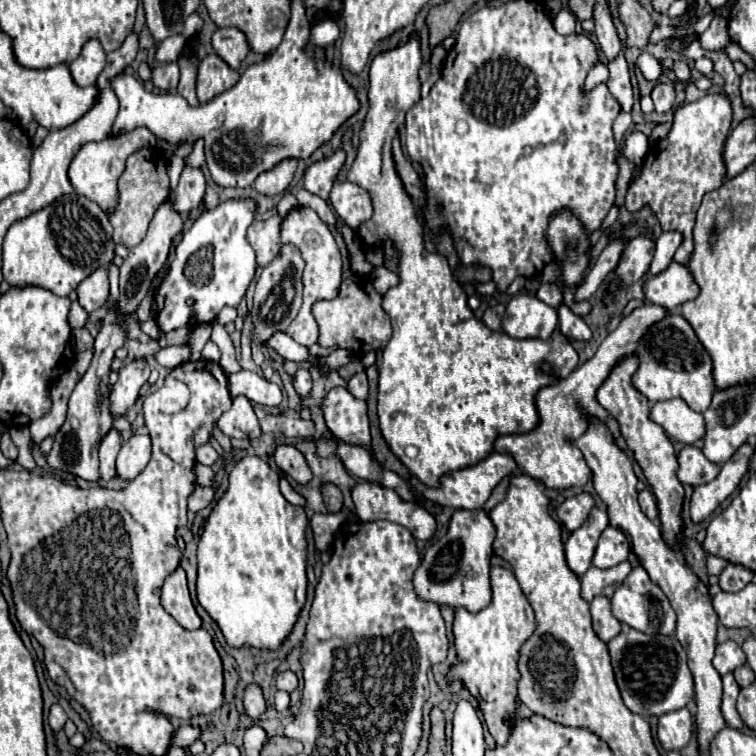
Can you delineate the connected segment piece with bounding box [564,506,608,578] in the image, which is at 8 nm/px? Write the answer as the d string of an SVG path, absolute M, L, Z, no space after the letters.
M594 506L590 516L586 518L586 522L582 524L582 528L572 532L568 542L564 544L566 564L578 578L582 578L582 574L590 568L592 556L594 556L594 550L596 550L596 540L600 538L600 532L606 526L608 526L606 510Z

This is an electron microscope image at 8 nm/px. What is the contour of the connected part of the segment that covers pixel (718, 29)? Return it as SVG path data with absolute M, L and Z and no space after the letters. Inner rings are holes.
M712 18L710 28L700 36L704 50L722 50L728 46L730 38L726 32L726 20L724 18Z

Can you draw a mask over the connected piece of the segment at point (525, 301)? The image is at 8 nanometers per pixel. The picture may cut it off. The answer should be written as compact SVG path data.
M518 294L510 300L504 320L504 332L512 338L550 338L558 326L556 310L536 296Z

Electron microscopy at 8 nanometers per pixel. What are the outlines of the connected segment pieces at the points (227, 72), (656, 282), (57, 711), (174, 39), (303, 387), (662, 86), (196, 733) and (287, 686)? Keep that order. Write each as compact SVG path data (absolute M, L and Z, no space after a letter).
M208 54L198 68L198 84L196 84L198 100L200 102L212 100L216 94L222 94L224 90L232 88L238 78L240 78L238 70L228 68L228 64L224 64L220 56Z
M672 260L672 264L664 272L648 276L648 280L642 286L642 292L646 302L650 300L656 306L674 310L680 304L694 300L698 296L698 286L694 284L688 268Z
M54 704L54 706L50 708L50 716L48 716L50 728L52 728L54 732L58 732L58 730L64 728L64 722L66 722L66 720L68 720L68 716L64 714L62 706L60 706L60 704Z
M181 34L174 35L160 42L155 60L163 63L176 61L186 42L186 38Z
M298 370L296 378L294 378L294 386L296 386L296 392L298 392L300 396L306 396L306 394L310 392L310 388L312 388L312 378L310 378L308 370Z
M660 82L652 90L652 100L656 106L656 112L668 112L674 106L674 86L670 82Z
M180 726L172 738L172 744L174 746L184 746L188 748L196 738L200 738L200 728L194 728L194 726Z
M284 670L284 672L280 672L278 678L276 678L276 686L278 686L278 690L292 692L292 690L298 688L298 678L296 678L296 674L294 674L292 670Z

